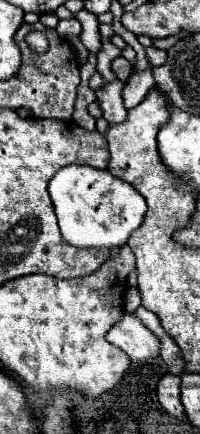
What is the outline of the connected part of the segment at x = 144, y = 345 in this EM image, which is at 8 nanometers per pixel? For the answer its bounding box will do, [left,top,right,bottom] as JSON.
[105,314,159,362]

